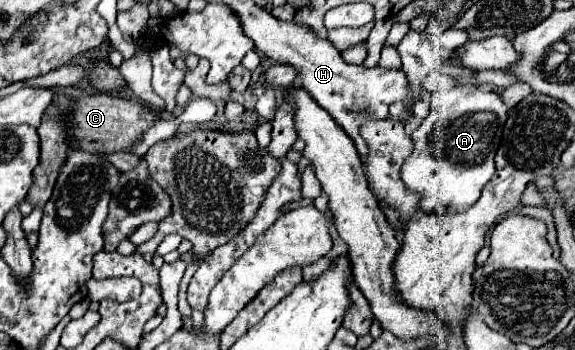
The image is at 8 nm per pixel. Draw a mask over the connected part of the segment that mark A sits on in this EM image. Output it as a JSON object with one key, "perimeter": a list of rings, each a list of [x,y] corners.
{"perimeter":[[[451,86],[431,92],[429,114],[421,126],[411,134],[415,146],[411,156],[405,160],[401,168],[401,180],[405,186],[413,192],[421,194],[419,208],[423,212],[445,212],[445,210],[465,210],[477,202],[481,196],[483,186],[493,178],[495,174],[495,152],[501,144],[503,126],[507,120],[509,106],[487,88],[477,86]]]}

